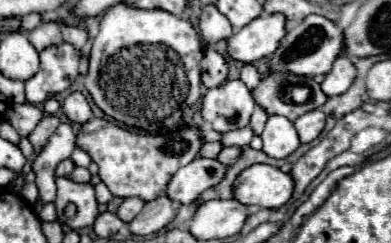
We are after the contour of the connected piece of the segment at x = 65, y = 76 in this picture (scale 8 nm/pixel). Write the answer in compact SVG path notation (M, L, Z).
M70 44L50 46L40 52L40 70L26 80L26 102L42 104L66 90L78 76L80 50Z

